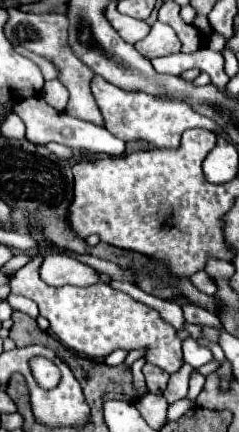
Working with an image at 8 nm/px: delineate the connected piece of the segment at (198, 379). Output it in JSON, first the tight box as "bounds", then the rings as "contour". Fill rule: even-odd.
{"bounds":[188,373,206,401],"contour":[[[192,373],[192,377],[190,377],[190,389],[188,389],[188,401],[196,401],[196,397],[200,395],[200,391],[204,389],[204,381],[206,381],[206,377],[202,377],[202,375],[198,375],[198,373]]]}

